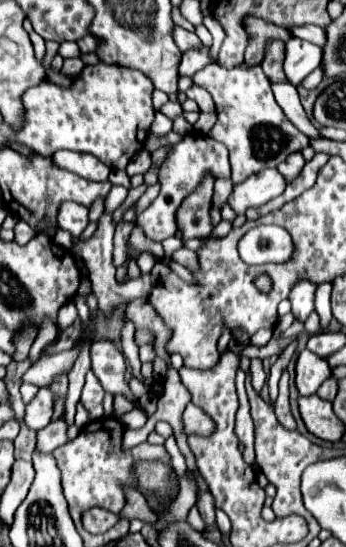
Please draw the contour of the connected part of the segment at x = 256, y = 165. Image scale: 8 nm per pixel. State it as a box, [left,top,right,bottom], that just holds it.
[194,65,308,183]

